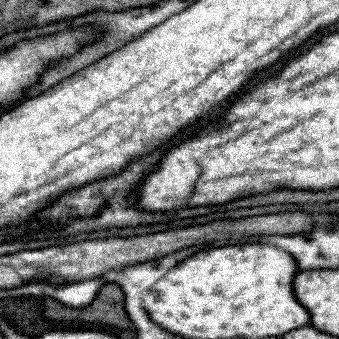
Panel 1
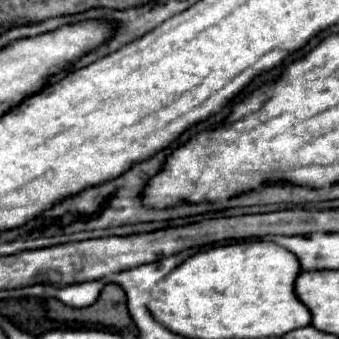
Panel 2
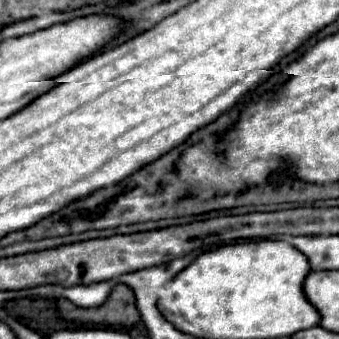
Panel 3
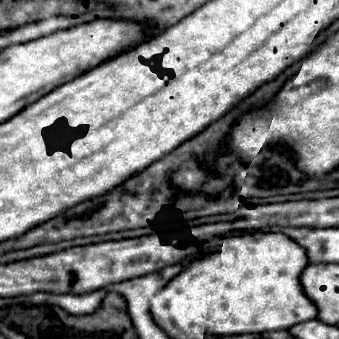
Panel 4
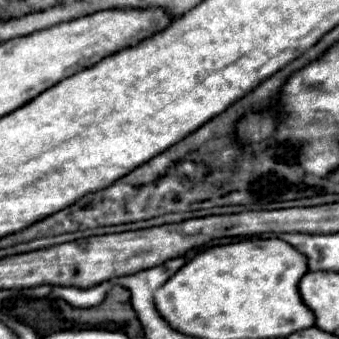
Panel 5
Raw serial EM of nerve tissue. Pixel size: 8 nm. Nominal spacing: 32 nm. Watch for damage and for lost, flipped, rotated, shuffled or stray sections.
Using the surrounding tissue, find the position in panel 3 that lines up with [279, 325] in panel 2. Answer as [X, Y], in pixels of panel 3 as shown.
[286, 325]

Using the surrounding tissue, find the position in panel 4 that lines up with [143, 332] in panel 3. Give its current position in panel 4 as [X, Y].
[133, 338]

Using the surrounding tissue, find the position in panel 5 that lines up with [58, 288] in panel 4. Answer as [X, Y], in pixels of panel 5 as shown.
[61, 281]

